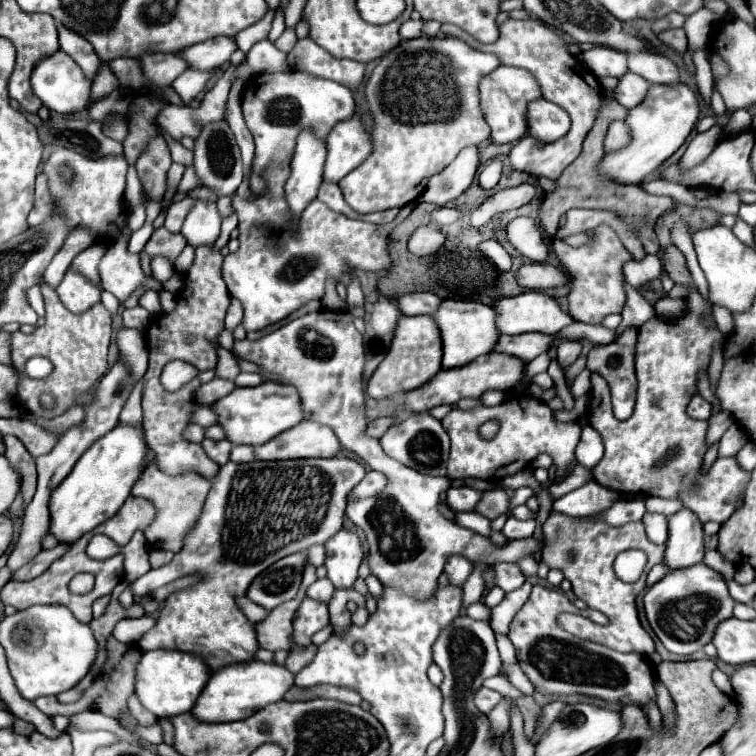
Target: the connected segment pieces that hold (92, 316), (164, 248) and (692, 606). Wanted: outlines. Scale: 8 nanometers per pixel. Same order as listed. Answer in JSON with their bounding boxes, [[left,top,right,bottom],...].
[[11,283,111,419],[149,227,185,266],[643,563,735,655]]

